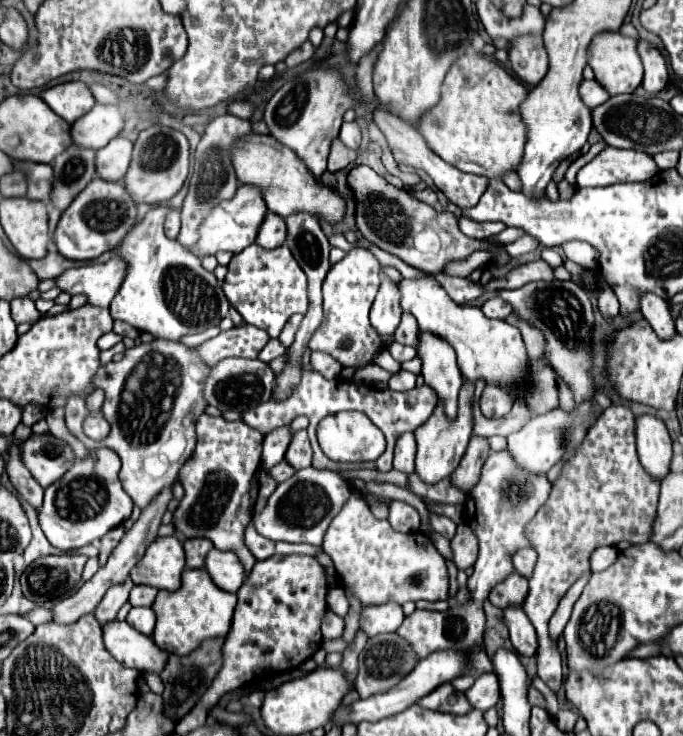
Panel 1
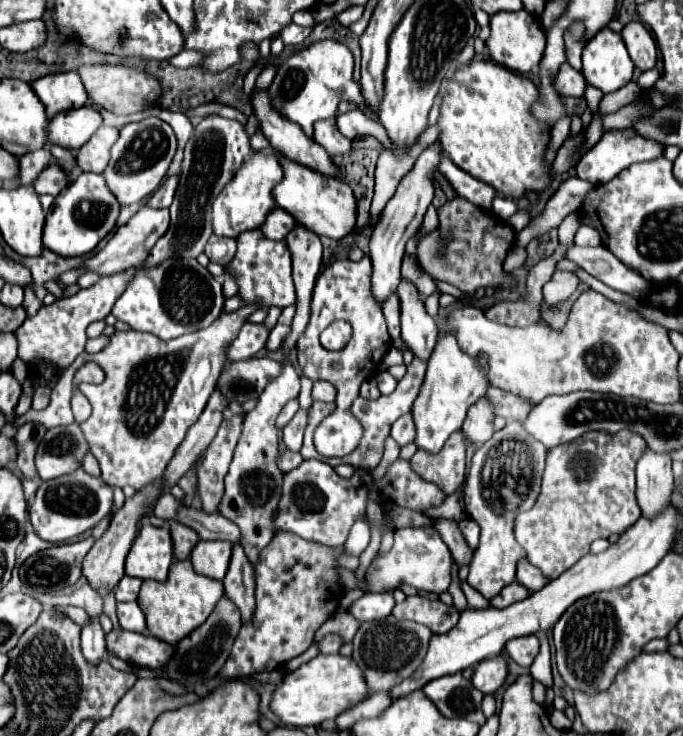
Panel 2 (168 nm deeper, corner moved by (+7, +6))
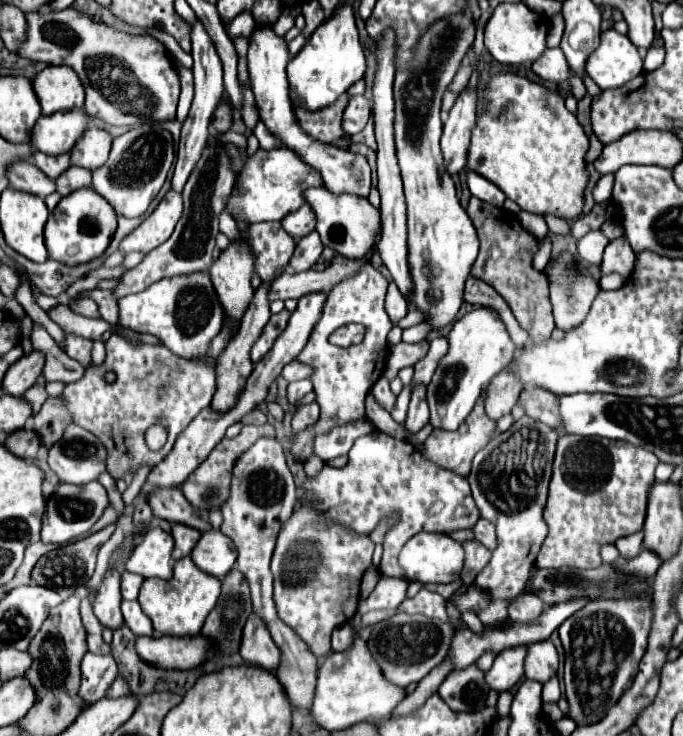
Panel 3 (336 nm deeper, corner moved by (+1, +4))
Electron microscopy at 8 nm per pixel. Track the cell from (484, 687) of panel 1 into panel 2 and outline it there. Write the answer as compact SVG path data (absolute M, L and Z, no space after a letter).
M498 654L482 660L474 668L472 682L482 694L494 694L506 682L506 676L508 676L508 662L502 654Z

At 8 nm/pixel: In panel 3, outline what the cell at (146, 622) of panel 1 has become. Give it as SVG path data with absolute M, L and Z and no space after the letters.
M132 600L132 602L122 602L122 614L124 614L124 622L126 626L136 634L136 636L152 636L154 634L154 628L152 628L152 622L150 618L142 612L138 600Z

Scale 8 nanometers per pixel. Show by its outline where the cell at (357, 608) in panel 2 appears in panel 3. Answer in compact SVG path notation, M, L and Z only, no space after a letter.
M382 578L374 588L374 592L366 600L360 600L358 614L366 614L370 610L396 610L398 604L406 598L406 588L408 588L408 582L404 578Z

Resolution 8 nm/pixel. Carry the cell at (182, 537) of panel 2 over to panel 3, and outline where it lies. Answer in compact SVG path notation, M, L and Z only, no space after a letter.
M172 524L172 536L174 536L174 552L172 558L180 560L184 556L190 556L192 548L200 540L200 532L196 528L190 528L186 524Z

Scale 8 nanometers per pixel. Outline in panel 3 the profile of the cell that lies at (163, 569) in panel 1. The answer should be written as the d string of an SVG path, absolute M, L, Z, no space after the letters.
M150 528L142 542L134 548L132 556L126 562L126 570L140 574L142 578L172 578L172 534L162 528Z

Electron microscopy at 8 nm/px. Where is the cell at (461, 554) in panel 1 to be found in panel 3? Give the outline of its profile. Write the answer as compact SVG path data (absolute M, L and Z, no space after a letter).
M480 518L480 520L476 522L476 526L472 528L472 532L474 532L474 536L476 536L476 540L478 540L478 542L482 542L488 550L494 550L494 544L496 544L494 524L490 524L488 520Z

